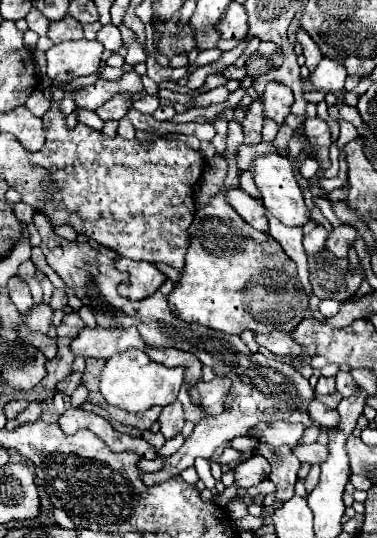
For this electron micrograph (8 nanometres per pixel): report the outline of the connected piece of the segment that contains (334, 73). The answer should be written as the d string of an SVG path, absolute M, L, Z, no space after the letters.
M326 57L318 63L318 67L310 75L314 87L324 93L342 91L346 77L348 77L348 73L346 73L344 65L340 65L340 61L330 61Z

